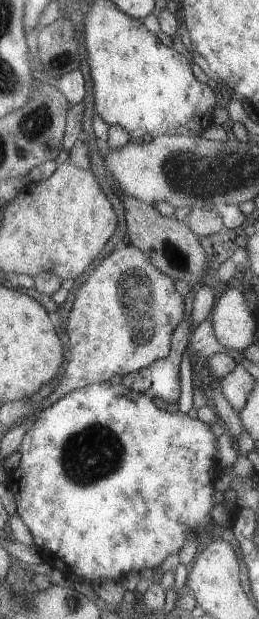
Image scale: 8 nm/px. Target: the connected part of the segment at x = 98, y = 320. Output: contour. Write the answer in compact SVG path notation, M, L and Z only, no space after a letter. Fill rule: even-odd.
M118 246L98 265L97 269L92 271L77 292L66 327L68 336L71 337L71 359L63 373L63 381L41 405L49 407L73 390L91 384L109 382L115 374L124 376L139 371L155 360L169 355L172 335L177 324L183 319L183 313L185 313L185 300L175 290L174 281L159 271L138 247Z

